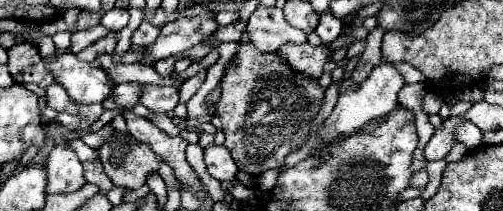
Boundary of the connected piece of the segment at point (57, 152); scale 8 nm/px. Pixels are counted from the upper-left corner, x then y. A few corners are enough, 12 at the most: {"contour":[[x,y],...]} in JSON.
{"contour":[[56,139],[48,161],[48,193],[86,183],[70,139]]}

